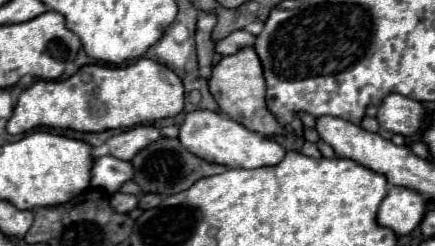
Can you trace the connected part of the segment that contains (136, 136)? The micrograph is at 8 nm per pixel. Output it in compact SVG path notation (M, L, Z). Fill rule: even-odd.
M139 125L133 127L131 131L123 131L119 135L113 135L107 145L111 149L111 155L117 159L133 159L141 149L149 147L151 143L155 143L161 137L177 137L179 135L179 127L177 125L169 125L169 127L153 127L153 125Z

